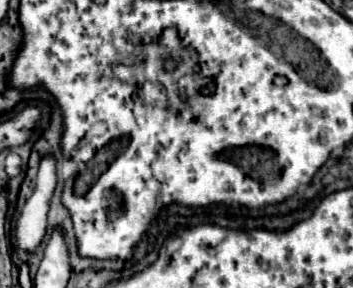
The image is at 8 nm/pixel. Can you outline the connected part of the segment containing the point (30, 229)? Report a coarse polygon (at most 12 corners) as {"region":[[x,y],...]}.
{"region":[[43,156],[37,186],[19,220],[17,238],[33,250],[45,236],[57,186],[55,158]]}

